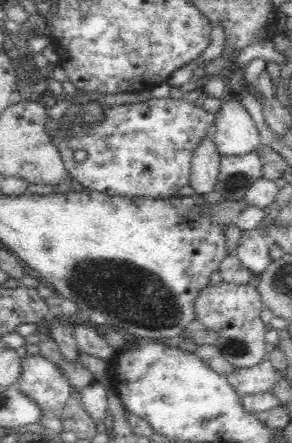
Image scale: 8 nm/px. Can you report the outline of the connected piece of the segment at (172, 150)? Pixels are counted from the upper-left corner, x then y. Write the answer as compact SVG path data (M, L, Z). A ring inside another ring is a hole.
M183 97L147 99L120 105L104 105L104 117L100 117L94 125L87 125L83 121L83 111L76 119L66 124L60 117L60 125L52 131L49 139L56 145L59 155L70 177L82 184L84 188L98 193L106 193L110 197L146 197L147 199L168 199L179 195L181 188L190 186L192 177L192 157L202 140L214 135L216 116L202 106L188 103ZM76 151L86 151L88 158L84 161L74 161Z

